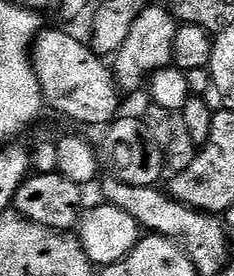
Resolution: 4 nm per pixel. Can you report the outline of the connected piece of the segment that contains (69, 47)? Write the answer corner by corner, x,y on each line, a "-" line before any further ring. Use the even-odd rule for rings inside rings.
69,32
37,33
31,49
33,69
46,105
77,124
108,125
118,115
119,95
113,69
88,43
76,40
-
117,112
117,113
116,113

